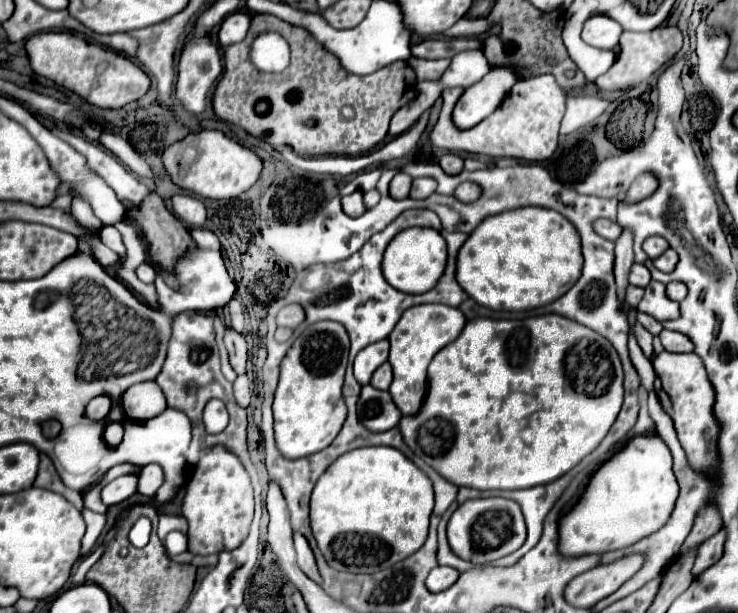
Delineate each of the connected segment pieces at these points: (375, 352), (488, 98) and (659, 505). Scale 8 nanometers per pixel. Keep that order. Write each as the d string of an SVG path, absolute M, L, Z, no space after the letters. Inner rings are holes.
M383 339L383 341L377 341L377 343L371 343L369 347L361 349L361 353L357 353L355 357L355 379L359 385L367 385L373 371L383 365L389 357L389 341Z
M493 67L487 77L465 89L453 109L453 123L457 129L471 129L489 117L501 103L503 95L519 81L515 69Z
M637 435L629 439L623 449L611 455L597 473L591 475L581 499L575 507L559 519L559 553L563 557L583 557L583 555L603 555L609 551L625 549L651 533L659 531L671 517L679 497L679 483L673 475L673 457L665 441L655 435Z

